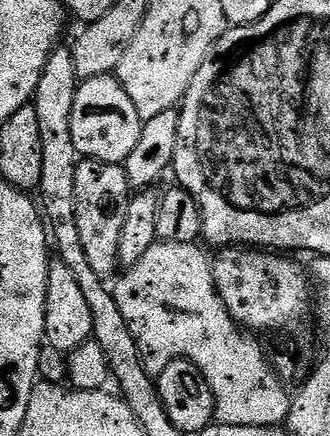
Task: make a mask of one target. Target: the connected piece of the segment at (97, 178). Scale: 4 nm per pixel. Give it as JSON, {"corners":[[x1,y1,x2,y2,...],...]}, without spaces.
{"corners":[[82,158,75,169,75,217,79,225,79,237,91,269,102,277,116,276,119,271,119,233,127,214,131,188,124,166]]}

